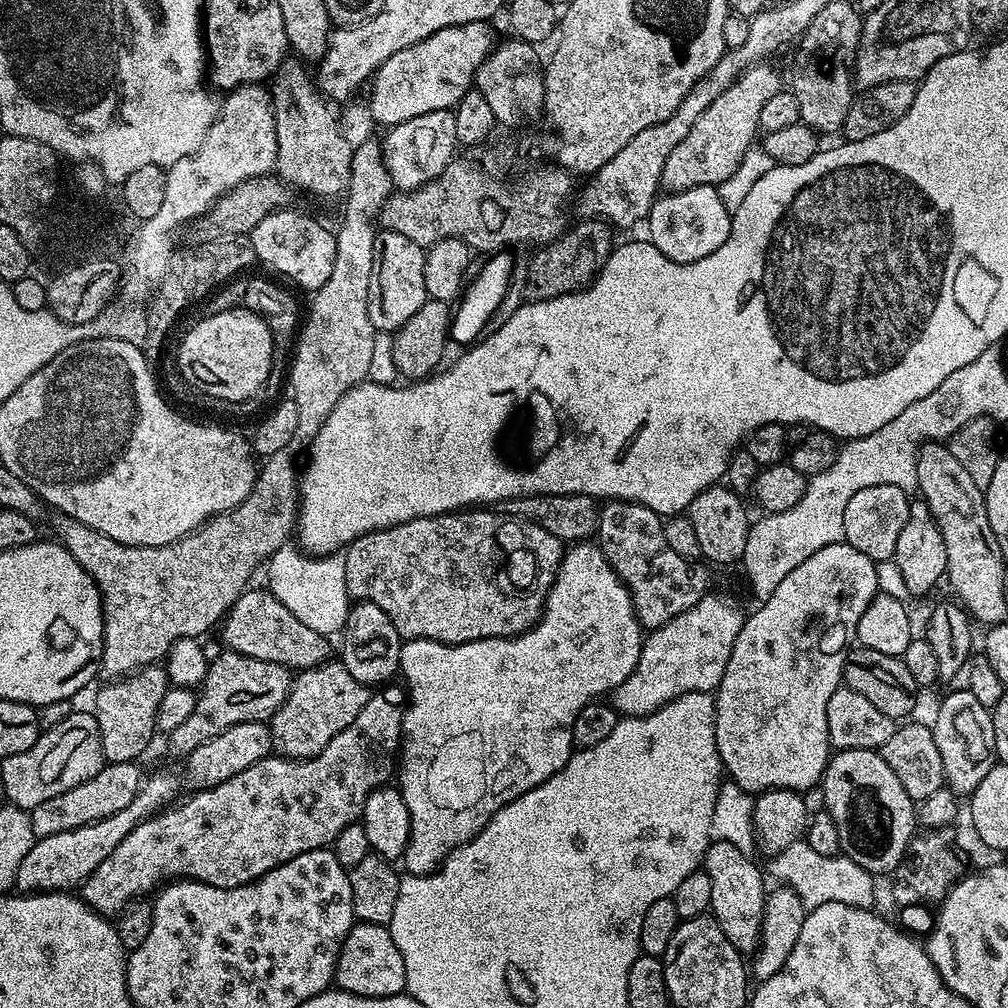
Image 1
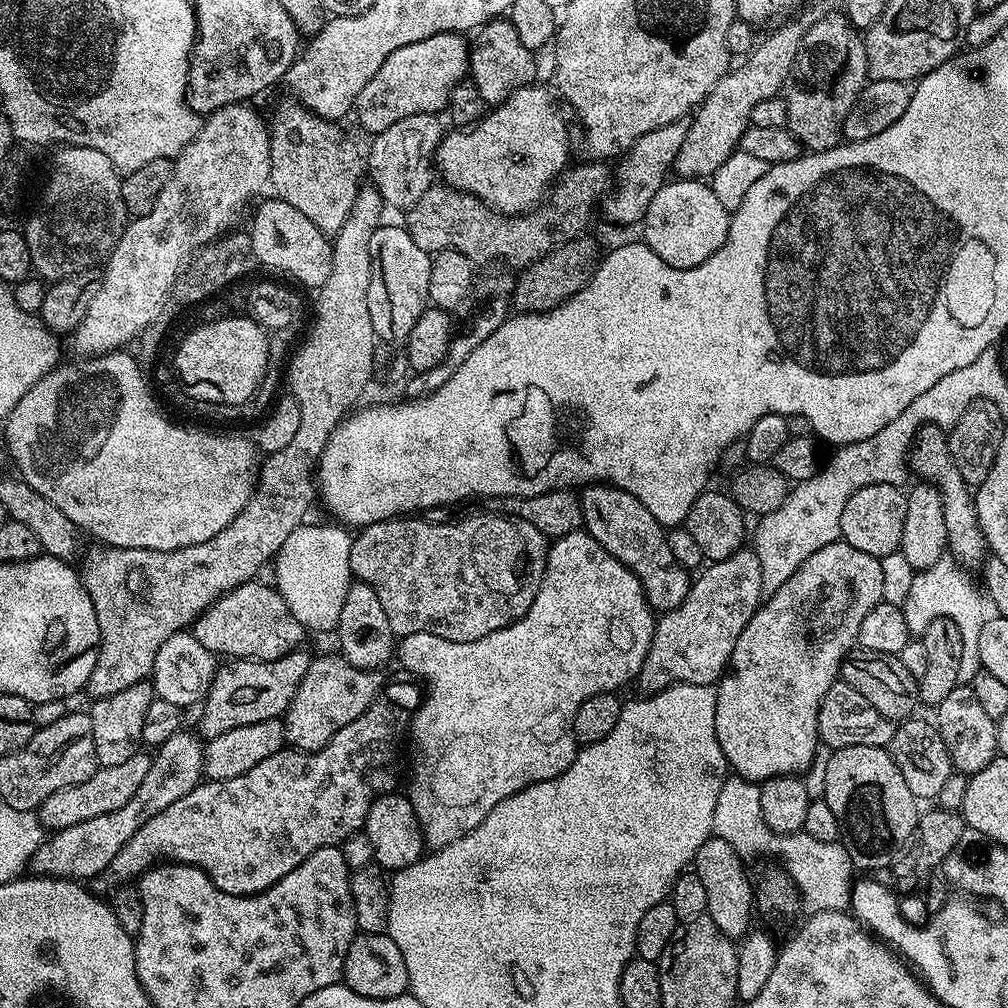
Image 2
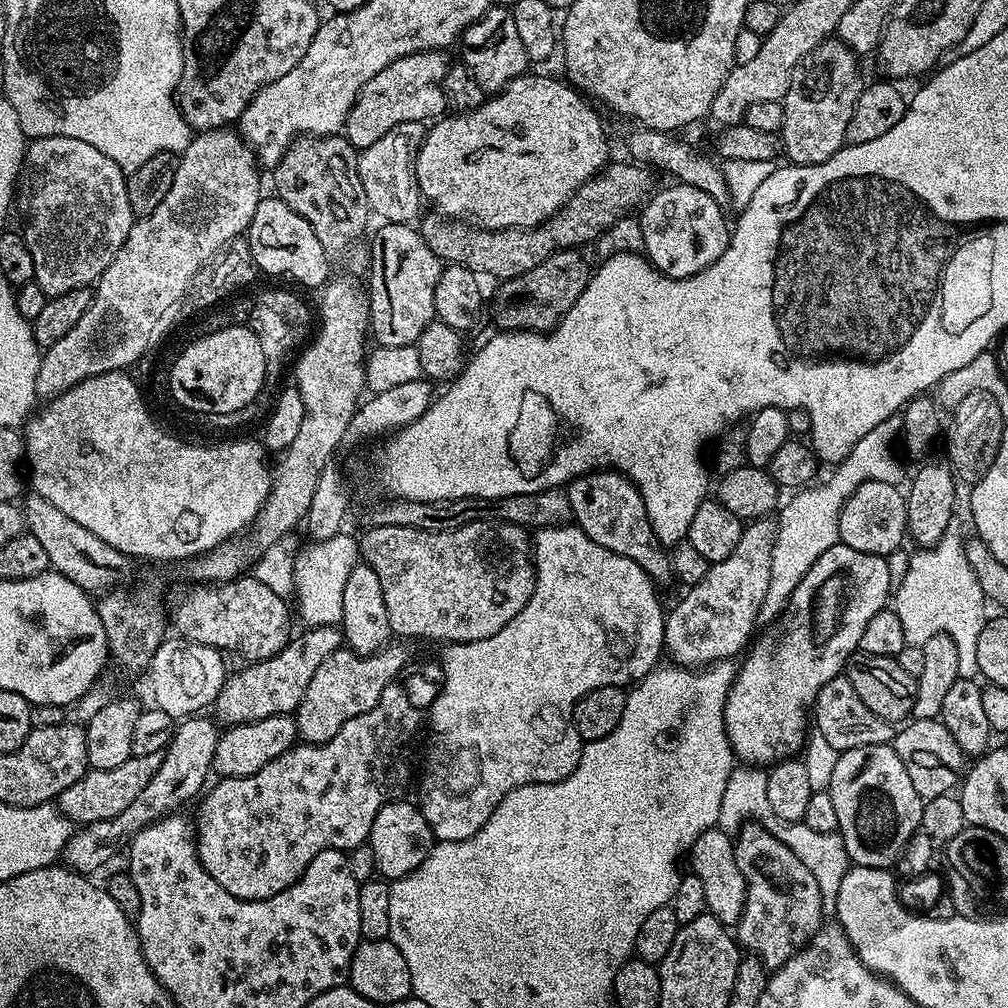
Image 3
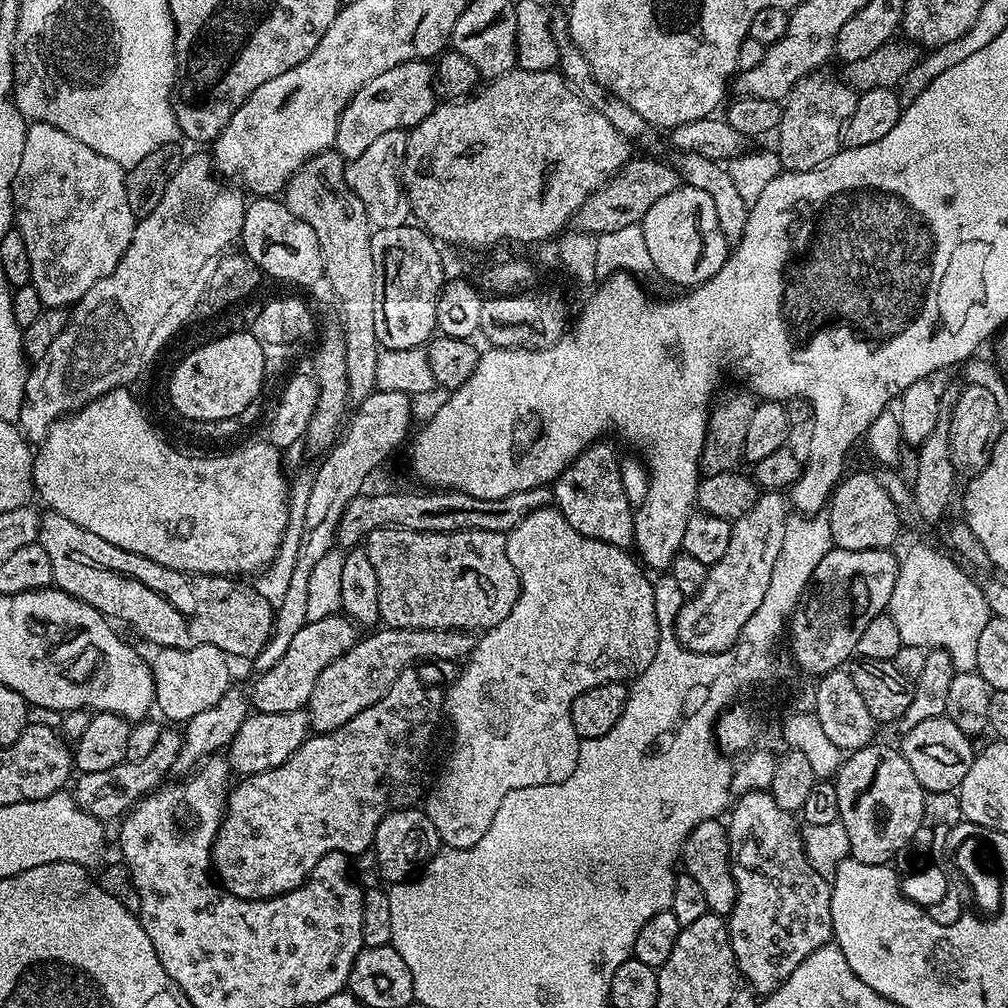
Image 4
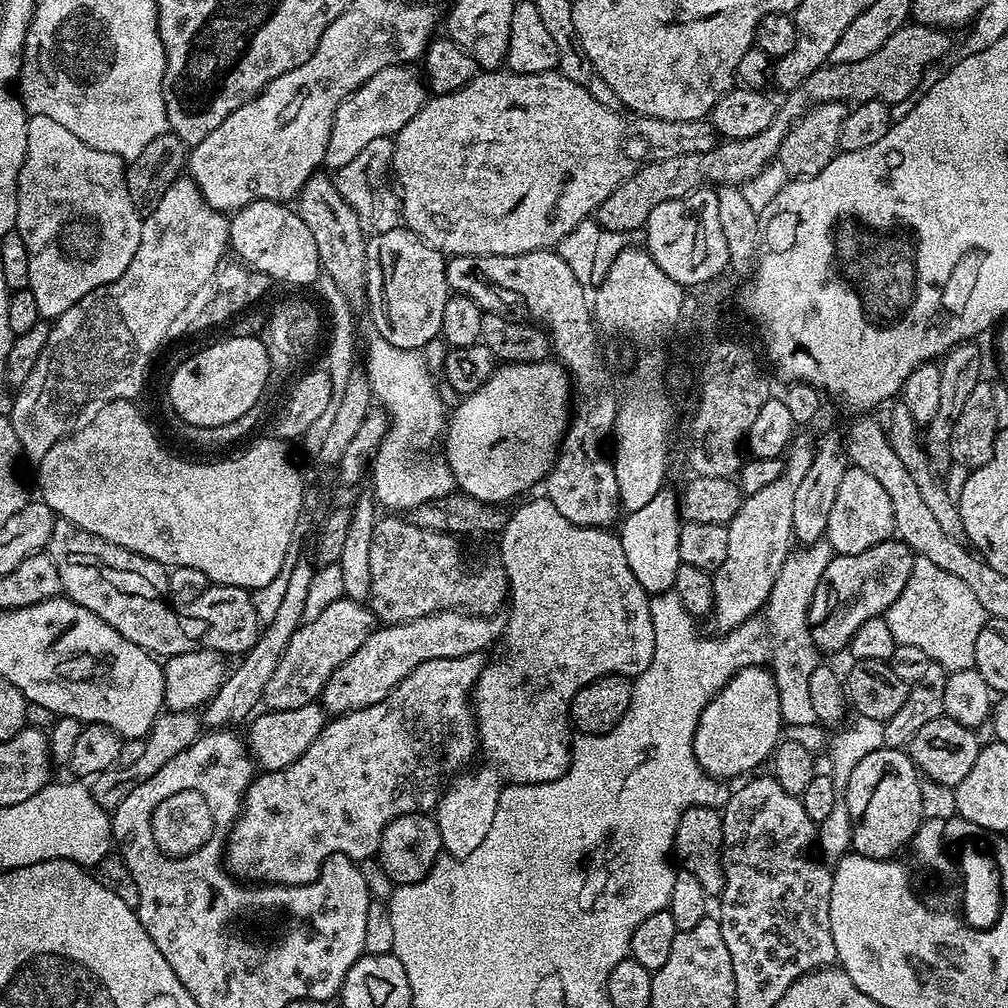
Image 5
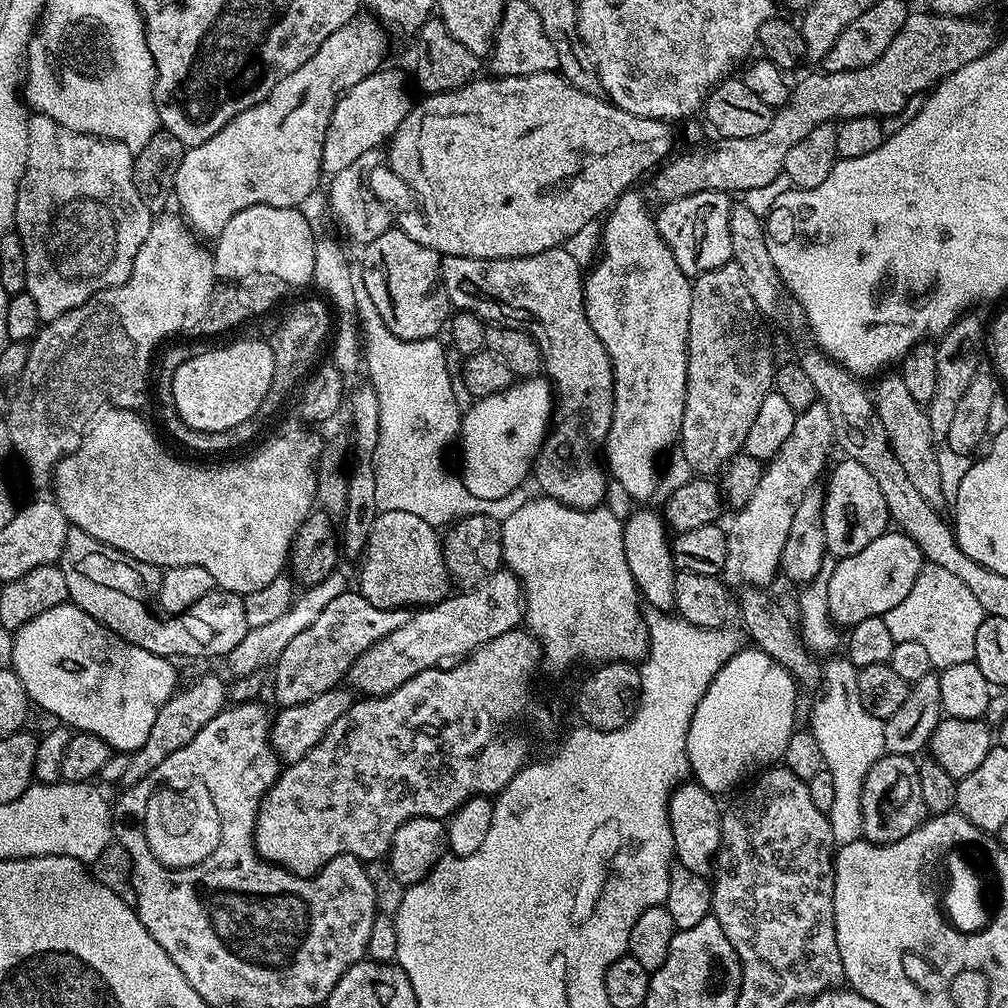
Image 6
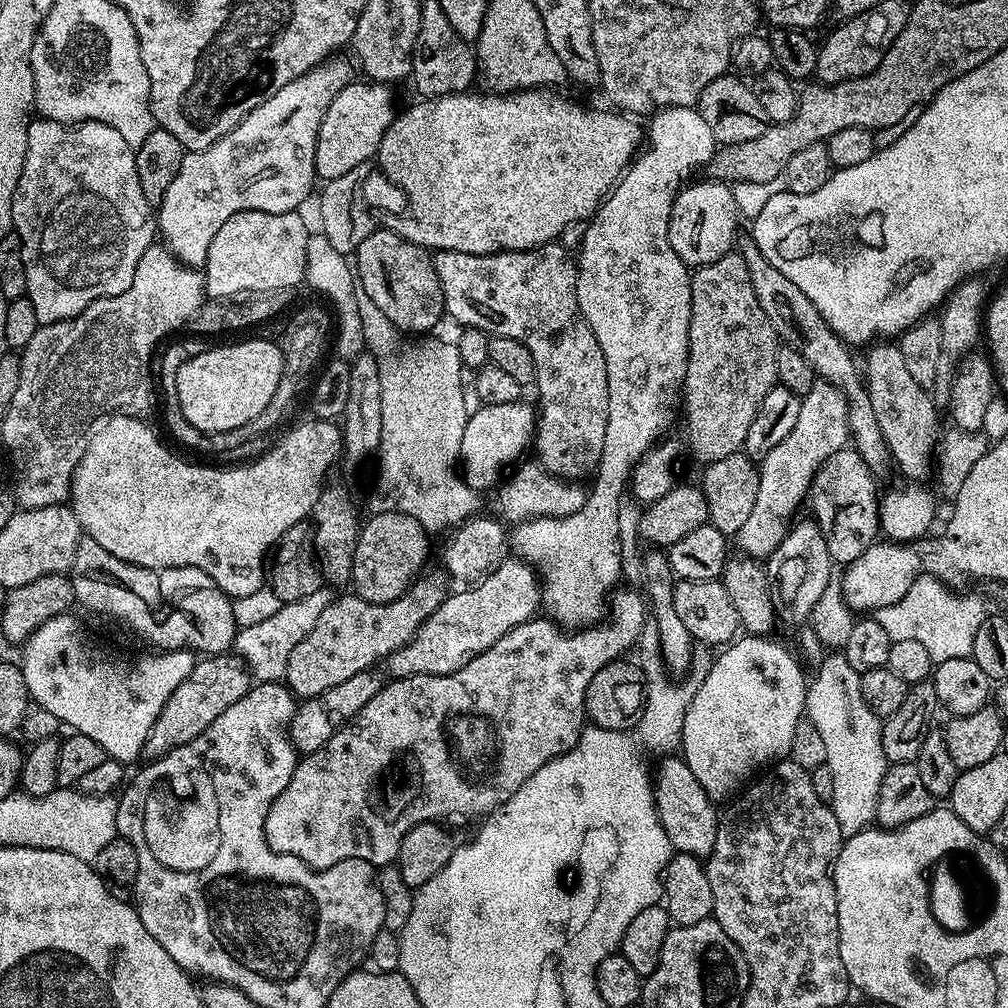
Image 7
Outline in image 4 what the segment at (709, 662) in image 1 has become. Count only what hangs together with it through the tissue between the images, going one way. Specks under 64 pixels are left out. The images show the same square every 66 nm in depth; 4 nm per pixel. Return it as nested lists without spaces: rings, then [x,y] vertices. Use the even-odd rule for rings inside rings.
[[[764,492],[756,500],[742,518],[735,520],[730,534],[730,547],[726,554],[718,558],[708,569],[706,574],[706,586],[698,590],[691,598],[685,599],[682,610],[676,619],[676,637],[691,652],[701,652],[710,654],[711,652],[721,652],[731,646],[738,638],[742,626],[750,619],[750,614],[762,606],[762,597],[766,594],[766,589],[770,586],[770,574],[774,574],[774,562],[778,562],[778,554],[782,550],[782,538],[786,534],[786,522],[790,515],[790,504],[783,500],[780,492]]]

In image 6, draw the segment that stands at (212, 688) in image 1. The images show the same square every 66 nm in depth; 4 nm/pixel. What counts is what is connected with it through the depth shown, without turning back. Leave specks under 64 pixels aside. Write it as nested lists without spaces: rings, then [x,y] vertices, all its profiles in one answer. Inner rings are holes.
[[[356,590],[337,592],[326,610],[322,610],[302,634],[297,634],[274,661],[276,673],[272,676],[272,692],[276,695],[277,705],[285,708],[298,706],[337,687],[347,677],[356,659],[388,634],[394,634],[394,630],[406,626],[409,615],[407,608],[370,606],[370,602],[366,602]]]

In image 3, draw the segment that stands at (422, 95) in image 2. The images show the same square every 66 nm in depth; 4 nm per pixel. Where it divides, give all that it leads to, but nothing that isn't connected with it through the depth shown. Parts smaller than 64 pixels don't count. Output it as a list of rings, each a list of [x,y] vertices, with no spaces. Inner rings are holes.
[[[444,50],[415,52],[406,58],[398,58],[386,66],[386,70],[374,74],[358,94],[354,106],[342,129],[342,135],[357,150],[374,146],[386,130],[402,126],[402,122],[432,122],[446,112],[444,99],[444,75],[450,67],[449,53]]]

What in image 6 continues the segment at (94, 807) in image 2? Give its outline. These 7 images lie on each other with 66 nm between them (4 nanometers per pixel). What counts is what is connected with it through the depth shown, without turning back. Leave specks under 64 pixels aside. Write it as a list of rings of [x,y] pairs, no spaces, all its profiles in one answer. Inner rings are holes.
[[[200,676],[193,684],[188,684],[185,688],[183,685],[176,695],[169,698],[166,706],[158,710],[158,718],[154,718],[154,727],[150,729],[150,738],[142,742],[137,752],[131,753],[130,766],[126,766],[123,783],[136,784],[146,778],[154,766],[162,766],[162,762],[166,762],[174,750],[182,750],[182,746],[186,746],[186,742],[190,742],[194,734],[198,734],[198,730],[210,722],[210,718],[217,716],[229,700],[229,685],[225,682],[223,684],[216,676]]]

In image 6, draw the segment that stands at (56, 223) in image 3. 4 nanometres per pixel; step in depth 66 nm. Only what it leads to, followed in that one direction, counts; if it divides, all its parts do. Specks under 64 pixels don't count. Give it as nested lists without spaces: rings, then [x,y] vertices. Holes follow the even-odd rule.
[[[39,114],[29,115],[28,153],[16,195],[14,230],[19,234],[26,254],[26,290],[38,305],[38,318],[41,322],[56,320],[62,314],[82,306],[82,302],[86,302],[94,294],[107,288],[117,288],[119,284],[126,282],[126,278],[130,278],[134,258],[138,258],[138,250],[142,250],[142,242],[146,242],[146,234],[150,234],[150,226],[154,219],[154,213],[146,206],[146,202],[142,202],[142,198],[138,198],[138,190],[134,187],[133,159],[133,149],[124,144],[117,144],[115,140],[102,140],[99,136],[90,135],[89,132],[75,132],[54,122],[54,118],[46,118]]]

